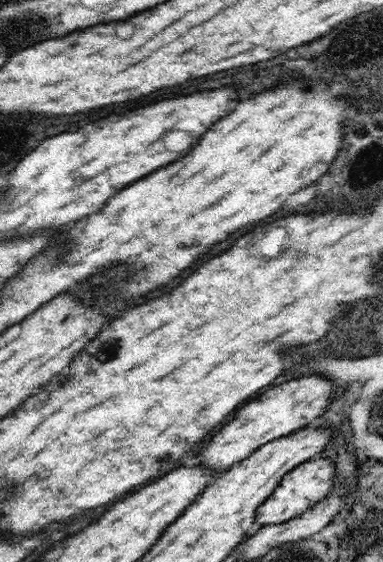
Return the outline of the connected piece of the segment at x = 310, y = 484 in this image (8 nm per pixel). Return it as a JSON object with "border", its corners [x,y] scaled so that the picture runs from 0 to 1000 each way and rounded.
{"border":[[[828,811],[783,824],[778,831],[768,831],[762,838],[752,838],[742,845],[731,863],[721,867],[710,881],[668,906],[668,931],[676,931],[681,936],[697,936],[742,931],[781,918],[791,909],[809,906],[822,895],[862,881],[862,874],[872,867],[872,849],[872,822],[862,815]]]}

